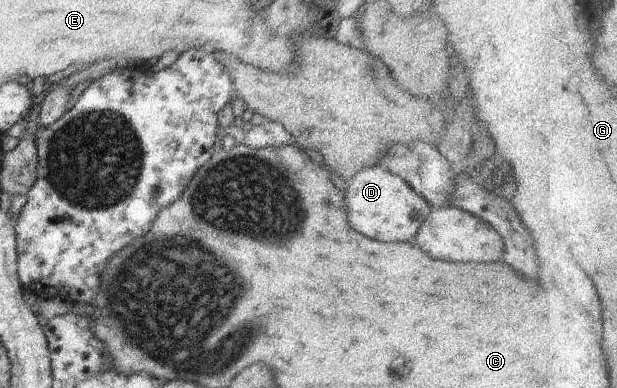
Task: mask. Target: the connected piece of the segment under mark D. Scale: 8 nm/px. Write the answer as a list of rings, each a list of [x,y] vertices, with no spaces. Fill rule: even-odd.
[[[377,165],[355,173],[342,192],[349,225],[361,235],[377,241],[411,241],[423,219],[433,210],[401,177]]]

